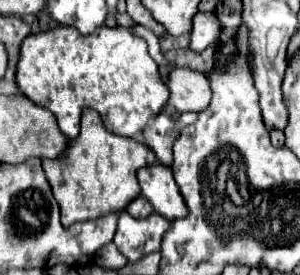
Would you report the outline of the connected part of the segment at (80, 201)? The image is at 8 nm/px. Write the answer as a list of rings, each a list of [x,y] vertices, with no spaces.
[[[84,110],[80,136],[70,140],[66,156],[42,160],[54,198],[60,204],[62,224],[66,228],[74,222],[96,220],[106,214],[124,212],[128,204],[140,196],[136,172],[152,164],[156,164],[156,156],[146,144],[108,132],[96,110]]]

